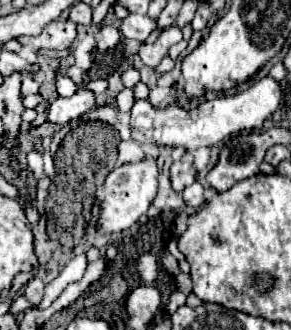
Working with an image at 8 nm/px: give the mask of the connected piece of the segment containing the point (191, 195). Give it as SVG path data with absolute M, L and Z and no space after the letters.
M194 182L194 184L186 186L184 192L182 192L182 198L184 198L186 206L190 206L190 208L200 208L200 206L206 202L202 184L200 184L200 182Z

